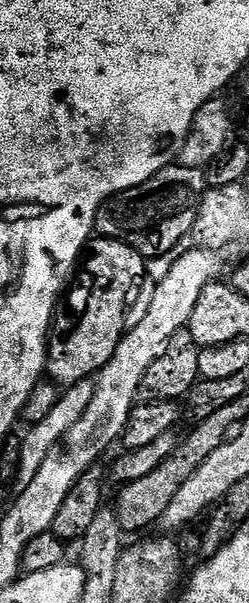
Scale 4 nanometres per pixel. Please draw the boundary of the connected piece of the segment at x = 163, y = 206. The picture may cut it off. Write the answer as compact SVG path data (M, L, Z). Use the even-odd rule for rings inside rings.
M175 162L148 178L148 182L132 186L132 190L117 192L105 200L94 220L94 232L107 240L124 242L139 252L145 261L154 260L160 254L168 254L168 250L172 250L180 238L193 233L200 202L207 191L203 169L184 168Z

